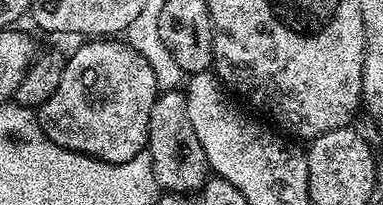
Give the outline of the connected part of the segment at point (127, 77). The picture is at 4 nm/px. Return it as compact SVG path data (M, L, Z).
M90 39L66 57L66 66L60 75L56 91L37 110L42 134L54 145L69 153L82 153L96 161L119 165L147 148L149 113L157 92L156 81L148 63L132 46L122 39Z

